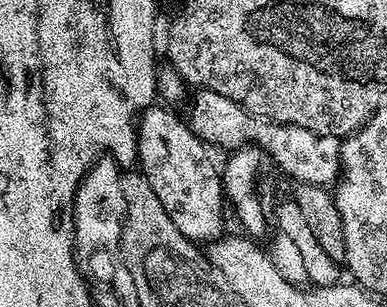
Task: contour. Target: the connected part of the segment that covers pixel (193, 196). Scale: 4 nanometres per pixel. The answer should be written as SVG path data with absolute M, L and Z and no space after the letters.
M154 106L146 108L140 117L137 125L139 168L181 233L194 242L212 242L223 232L221 207L227 204L223 176L209 157L210 149L191 131L188 123L173 112L176 111L165 106Z

